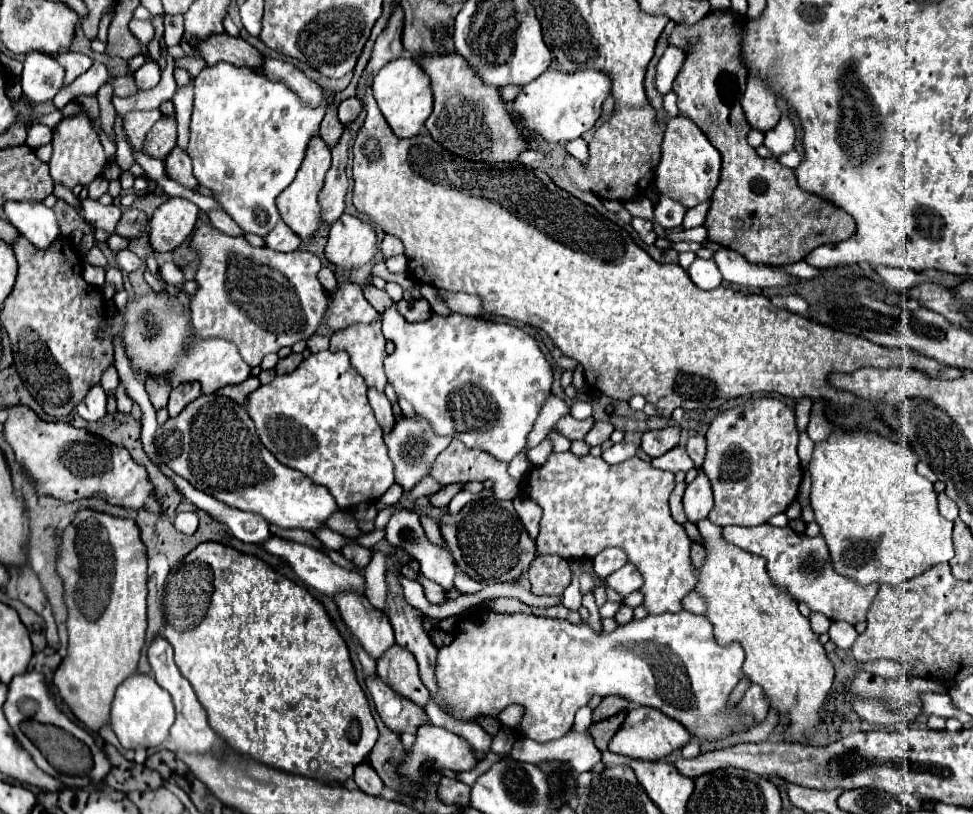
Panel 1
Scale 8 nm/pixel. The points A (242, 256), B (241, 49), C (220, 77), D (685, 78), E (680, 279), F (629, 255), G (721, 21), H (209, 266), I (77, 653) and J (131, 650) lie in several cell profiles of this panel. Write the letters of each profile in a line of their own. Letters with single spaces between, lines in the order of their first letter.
A H
B
C
D G
E F
I J

